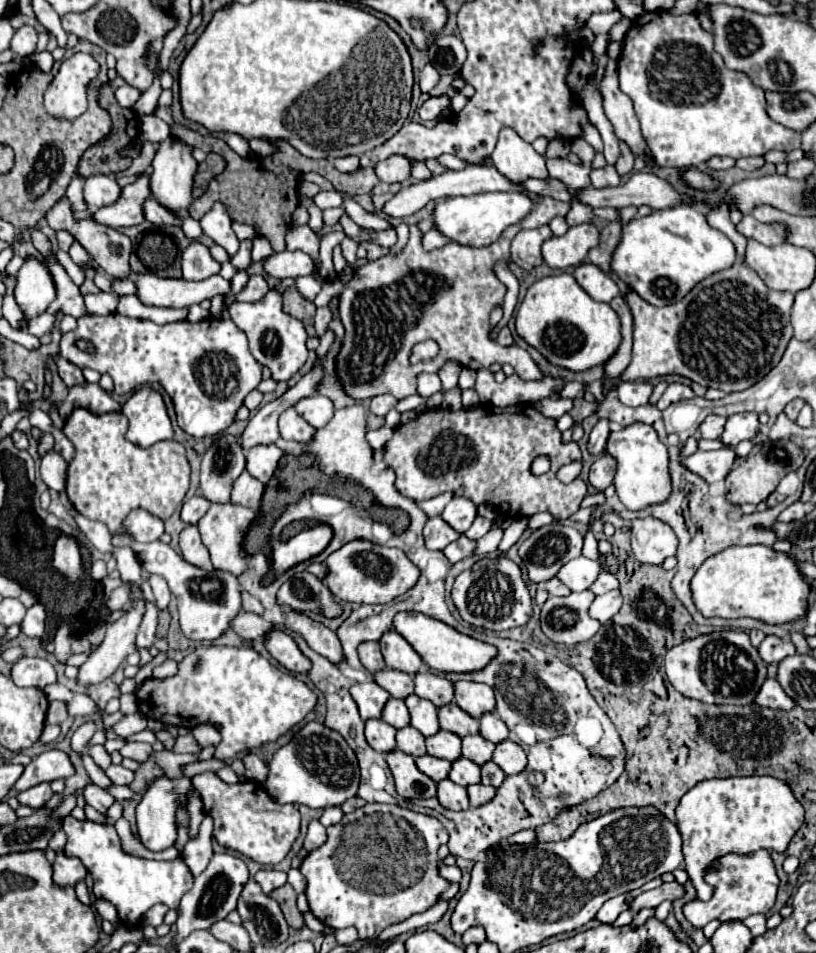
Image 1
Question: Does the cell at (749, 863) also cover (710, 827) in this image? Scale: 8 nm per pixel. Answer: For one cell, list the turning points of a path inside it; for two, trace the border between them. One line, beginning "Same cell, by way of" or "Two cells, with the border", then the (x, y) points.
Two cells, with the border (705, 876), (708, 870), (712, 868), (713, 863), (718, 858), (725, 857), (726, 854), (743, 854), (761, 849), (772, 852)

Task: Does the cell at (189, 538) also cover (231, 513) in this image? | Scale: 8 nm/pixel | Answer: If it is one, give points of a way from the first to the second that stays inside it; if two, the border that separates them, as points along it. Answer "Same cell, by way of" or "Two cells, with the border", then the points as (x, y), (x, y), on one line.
Two cells, with the border (197, 525), (199, 528), (199, 533), (202, 542), (204, 542), (206, 548), (210, 551), (213, 569)

